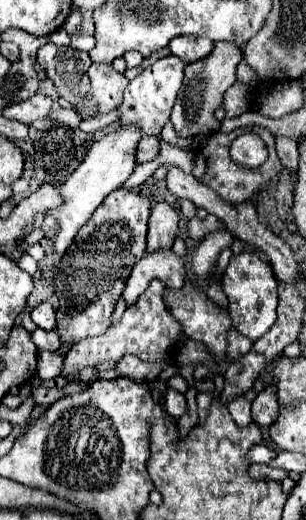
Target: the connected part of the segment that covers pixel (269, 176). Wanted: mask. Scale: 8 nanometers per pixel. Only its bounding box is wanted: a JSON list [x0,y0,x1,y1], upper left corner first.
[193,127,281,203]

